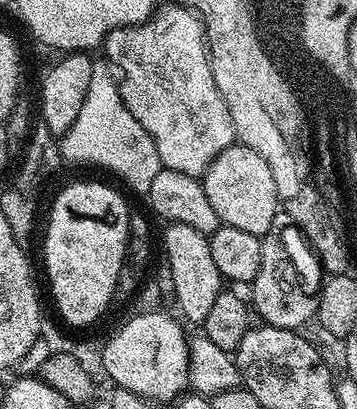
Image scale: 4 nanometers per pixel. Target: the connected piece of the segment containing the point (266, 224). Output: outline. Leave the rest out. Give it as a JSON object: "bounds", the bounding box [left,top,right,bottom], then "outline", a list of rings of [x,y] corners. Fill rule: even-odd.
{"bounds":[200,142,280,238],"outline":[[[237,142],[229,146],[220,153],[208,166],[206,173],[200,177],[204,186],[204,194],[208,194],[208,203],[216,209],[219,221],[228,226],[236,226],[236,230],[248,230],[248,234],[259,238],[266,235],[271,228],[275,227],[276,219],[274,215],[279,215],[280,205],[276,194],[276,181],[272,179],[272,169],[256,150]]]}

